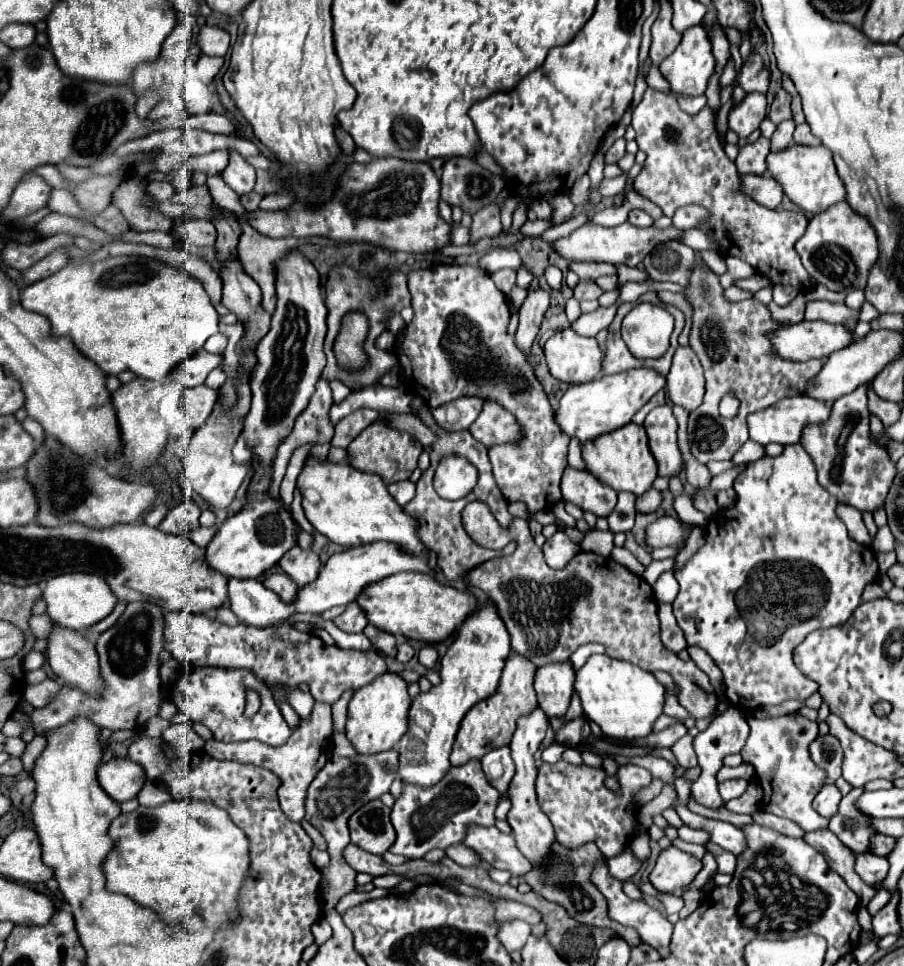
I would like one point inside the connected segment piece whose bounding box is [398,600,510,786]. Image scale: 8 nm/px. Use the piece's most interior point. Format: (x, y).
(470, 671)

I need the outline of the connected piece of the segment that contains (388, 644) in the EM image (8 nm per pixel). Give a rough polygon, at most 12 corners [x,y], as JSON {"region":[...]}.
{"region":[[370,626],[366,638],[386,656],[396,656],[396,640],[392,634]]}

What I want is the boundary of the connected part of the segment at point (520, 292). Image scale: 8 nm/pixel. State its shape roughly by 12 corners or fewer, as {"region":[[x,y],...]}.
{"region":[[514,286],[508,294],[510,314],[518,314],[528,290]]}

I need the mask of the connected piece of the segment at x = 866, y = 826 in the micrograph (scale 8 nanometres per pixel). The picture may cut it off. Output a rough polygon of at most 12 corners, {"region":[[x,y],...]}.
{"region":[[852,788],[830,830],[856,854],[870,852],[872,818],[856,808],[864,788]]}

